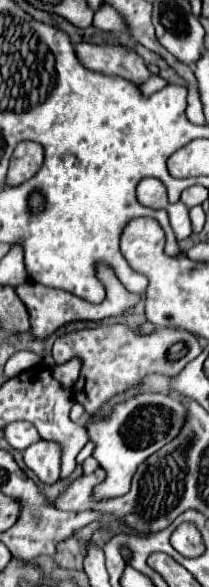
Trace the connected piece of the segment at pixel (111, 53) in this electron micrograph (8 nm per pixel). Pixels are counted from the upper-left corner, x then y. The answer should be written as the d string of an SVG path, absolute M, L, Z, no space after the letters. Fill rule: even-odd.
M84 41L76 45L76 53L80 61L92 71L120 75L138 85L142 85L150 77L144 59L128 45L94 45Z

